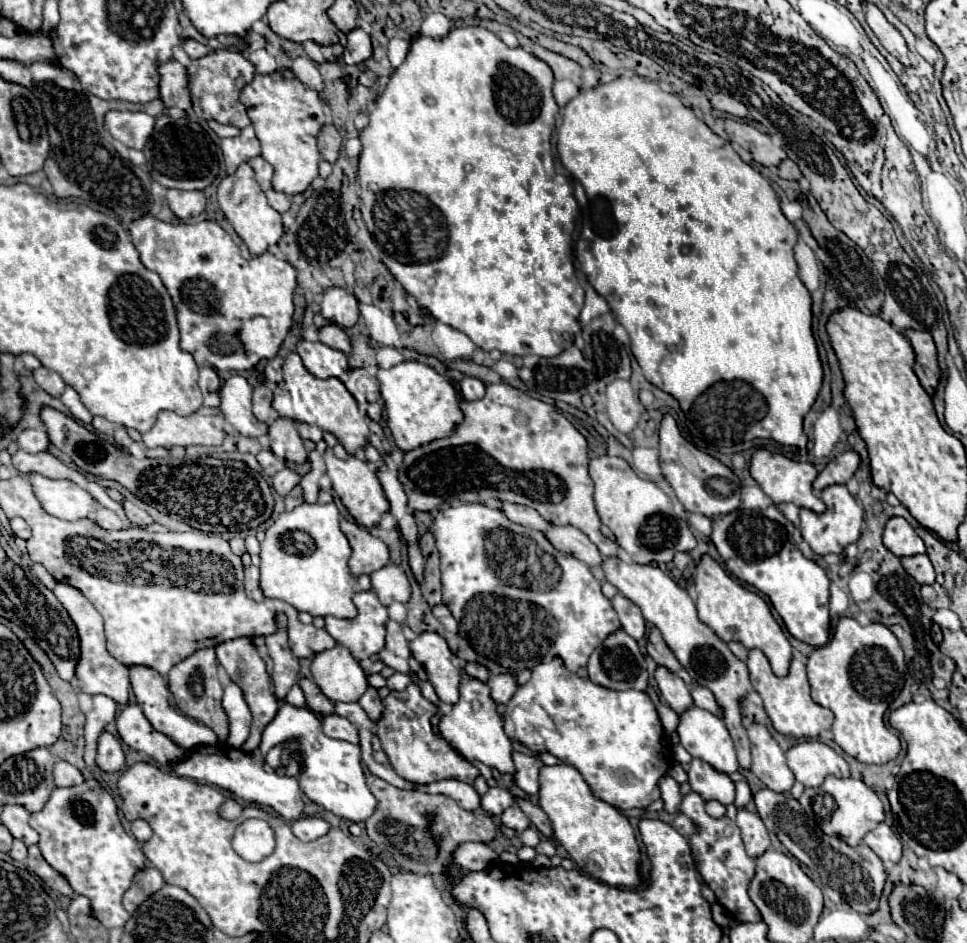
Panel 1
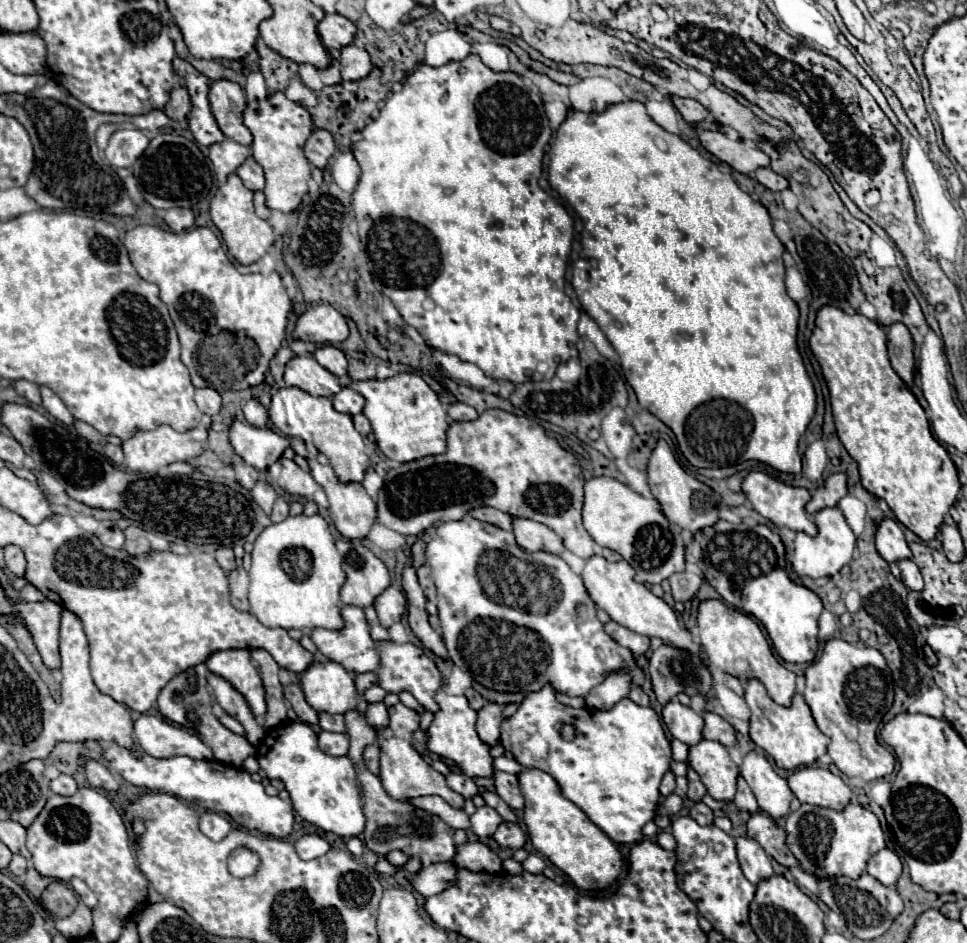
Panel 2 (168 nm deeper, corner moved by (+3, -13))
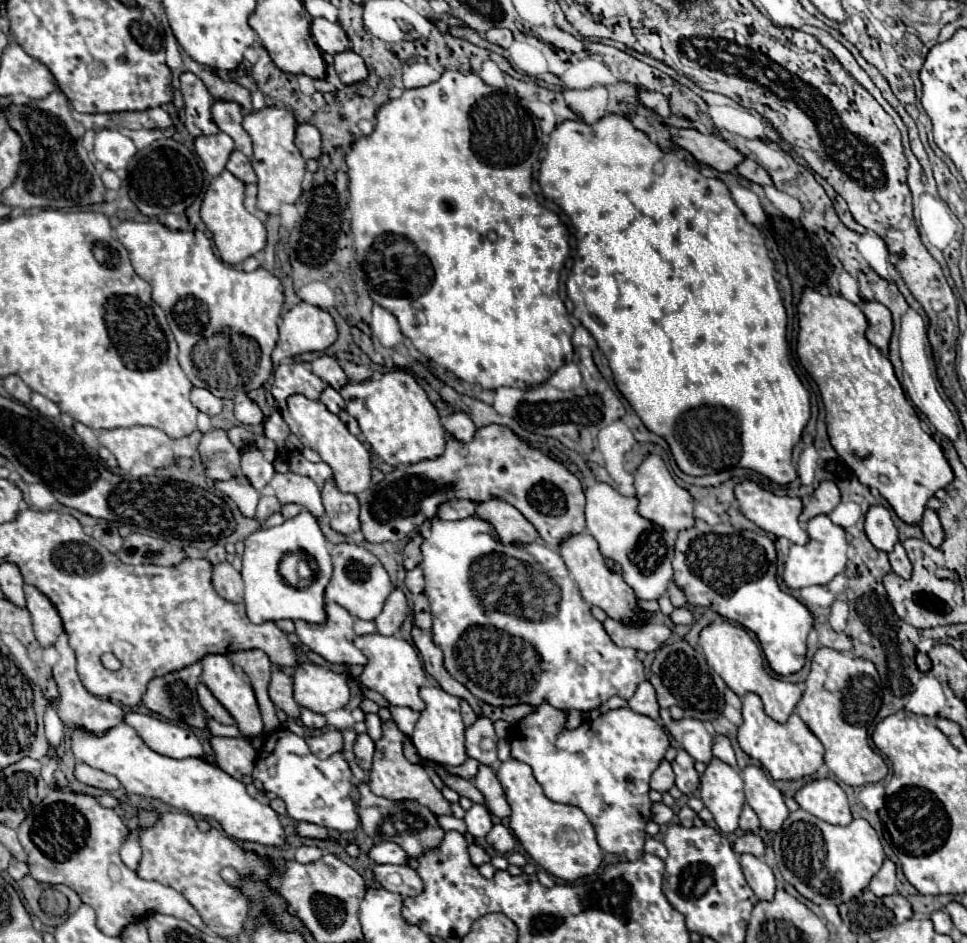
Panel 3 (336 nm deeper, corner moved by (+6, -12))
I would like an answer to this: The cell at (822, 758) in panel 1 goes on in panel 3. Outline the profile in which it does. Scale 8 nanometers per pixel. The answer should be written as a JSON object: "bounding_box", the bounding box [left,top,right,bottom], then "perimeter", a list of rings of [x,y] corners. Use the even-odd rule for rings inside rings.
{"bounding_box":[795,779,851,825],"perimeter":[[[817,779],[807,783],[801,791],[797,791],[795,801],[801,809],[831,825],[851,823],[847,795],[833,779]]]}

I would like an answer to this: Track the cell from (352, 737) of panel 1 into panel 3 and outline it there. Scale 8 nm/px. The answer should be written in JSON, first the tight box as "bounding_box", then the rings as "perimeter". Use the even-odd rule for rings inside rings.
{"bounding_box":[305,731,343,759],"perimeter":[[[325,731],[317,737],[305,737],[305,743],[313,751],[313,755],[317,755],[319,759],[327,759],[343,749],[343,735],[341,731]]]}

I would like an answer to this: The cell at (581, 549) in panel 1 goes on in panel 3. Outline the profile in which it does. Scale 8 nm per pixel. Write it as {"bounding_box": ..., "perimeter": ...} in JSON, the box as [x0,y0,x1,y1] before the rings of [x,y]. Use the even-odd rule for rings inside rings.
{"bounding_box":[475,499,541,545],"perimeter":[[[489,499],[489,501],[475,503],[475,507],[477,507],[477,517],[495,527],[501,543],[507,545],[515,541],[521,543],[541,541],[535,527],[513,505],[501,499]]]}

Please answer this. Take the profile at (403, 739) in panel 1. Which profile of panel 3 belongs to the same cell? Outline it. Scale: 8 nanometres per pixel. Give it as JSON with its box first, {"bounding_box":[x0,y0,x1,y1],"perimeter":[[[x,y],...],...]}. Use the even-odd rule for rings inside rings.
{"bounding_box":[369,721,451,815],"perimeter":[[[393,721],[383,723],[383,737],[381,741],[375,743],[375,757],[373,757],[373,767],[369,773],[369,787],[375,795],[393,799],[393,801],[401,801],[401,799],[411,799],[417,801],[419,805],[425,805],[433,811],[433,815],[451,815],[451,805],[443,799],[441,791],[435,789],[435,785],[431,783],[427,771],[421,765],[409,763],[403,755],[403,733],[397,729],[397,725]]]}

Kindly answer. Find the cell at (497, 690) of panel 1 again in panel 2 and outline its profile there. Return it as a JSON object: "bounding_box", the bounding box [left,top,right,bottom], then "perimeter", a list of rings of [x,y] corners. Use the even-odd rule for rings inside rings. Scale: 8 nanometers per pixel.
{"bounding_box":[476,702,502,746],"perimeter":[[[488,702],[480,712],[476,720],[476,730],[484,742],[494,746],[494,742],[500,736],[500,722],[502,722],[502,706],[496,702]]]}

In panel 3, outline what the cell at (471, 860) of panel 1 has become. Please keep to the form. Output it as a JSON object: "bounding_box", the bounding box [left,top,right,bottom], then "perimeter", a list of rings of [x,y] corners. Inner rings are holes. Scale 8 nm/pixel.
{"bounding_box":[373,865,423,897],"perimeter":[[[373,865],[373,875],[383,889],[399,893],[403,897],[419,895],[423,891],[419,875],[405,865]]]}

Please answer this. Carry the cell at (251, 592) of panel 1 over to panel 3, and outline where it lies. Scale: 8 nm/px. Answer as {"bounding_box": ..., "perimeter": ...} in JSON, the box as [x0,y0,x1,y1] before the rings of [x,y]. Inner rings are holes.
{"bounding_box":[213,563,243,603],"perimeter":[[[219,563],[213,567],[213,587],[215,591],[233,603],[241,603],[243,601],[243,579],[241,573],[233,569],[231,563]]]}

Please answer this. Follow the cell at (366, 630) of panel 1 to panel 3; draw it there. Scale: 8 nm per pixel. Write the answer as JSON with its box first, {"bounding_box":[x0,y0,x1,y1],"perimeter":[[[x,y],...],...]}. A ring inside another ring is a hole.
{"bounding_box":[295,603,367,665],"perimeter":[[[325,603],[325,613],[325,623],[295,621],[295,633],[301,643],[329,663],[365,665],[367,657],[353,645],[353,617],[337,603]]]}

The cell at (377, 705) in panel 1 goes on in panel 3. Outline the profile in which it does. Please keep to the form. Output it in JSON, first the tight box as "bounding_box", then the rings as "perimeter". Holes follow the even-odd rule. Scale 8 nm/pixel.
{"bounding_box":[357,783,445,857],"perimeter":[[[361,783],[357,787],[359,787],[359,819],[363,831],[373,839],[373,843],[393,841],[415,857],[441,843],[445,831],[439,827],[437,817],[427,807],[419,805],[417,801],[391,801],[385,797],[377,797],[375,793],[371,793],[367,783]]]}

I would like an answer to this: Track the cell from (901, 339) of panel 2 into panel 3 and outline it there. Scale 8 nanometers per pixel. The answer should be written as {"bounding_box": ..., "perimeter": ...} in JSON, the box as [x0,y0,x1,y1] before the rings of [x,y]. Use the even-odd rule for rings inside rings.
{"bounding_box":[861,301,893,355],"perimeter":[[[863,301],[861,309],[867,317],[865,337],[869,339],[869,343],[873,343],[877,349],[881,349],[881,353],[887,355],[889,339],[891,339],[891,331],[893,331],[889,309],[877,301]]]}

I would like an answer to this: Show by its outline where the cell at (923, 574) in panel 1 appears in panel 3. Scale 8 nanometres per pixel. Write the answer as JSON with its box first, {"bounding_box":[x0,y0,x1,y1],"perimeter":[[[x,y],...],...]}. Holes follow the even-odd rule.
{"bounding_box":[889,543,911,579],"perimeter":[[[897,543],[897,547],[889,553],[889,563],[891,563],[891,569],[901,575],[903,579],[909,579],[911,577],[911,563],[907,559],[907,553],[903,549],[901,543]]]}

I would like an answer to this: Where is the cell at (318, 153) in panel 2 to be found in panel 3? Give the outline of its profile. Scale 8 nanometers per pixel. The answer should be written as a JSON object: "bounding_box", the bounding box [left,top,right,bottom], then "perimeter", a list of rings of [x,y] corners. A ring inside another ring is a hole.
{"bounding_box":[295,123,321,159],"perimeter":[[[299,123],[295,131],[295,145],[305,159],[319,159],[321,155],[321,133],[309,123]]]}

